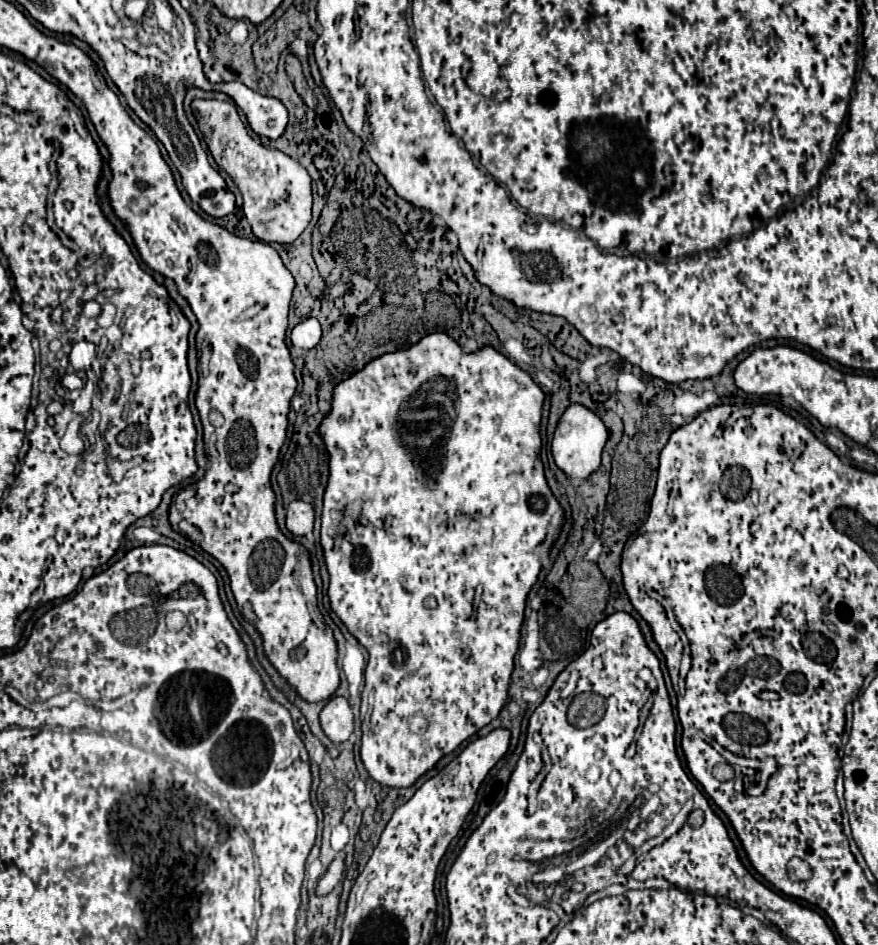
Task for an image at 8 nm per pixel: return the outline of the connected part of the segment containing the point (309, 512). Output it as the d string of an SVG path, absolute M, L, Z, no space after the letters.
M296 500L286 508L286 528L292 536L306 536L314 526L314 510L310 504Z

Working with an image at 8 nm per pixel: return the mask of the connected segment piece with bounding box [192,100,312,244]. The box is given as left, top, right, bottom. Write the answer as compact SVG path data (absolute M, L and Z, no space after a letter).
M194 100L192 112L212 158L238 186L244 198L242 208L254 236L268 244L294 242L312 218L312 180L306 168L284 152L252 140L236 112L236 106L230 102Z

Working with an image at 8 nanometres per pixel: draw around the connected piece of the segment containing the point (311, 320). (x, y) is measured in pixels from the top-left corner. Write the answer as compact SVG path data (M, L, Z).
M308 316L308 318L304 318L300 324L296 324L292 328L290 340L292 340L292 344L296 348L310 350L310 348L314 348L320 342L320 336L322 336L322 330L320 330L318 320L314 316Z

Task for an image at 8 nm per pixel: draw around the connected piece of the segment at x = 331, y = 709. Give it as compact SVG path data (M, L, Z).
M340 696L328 700L324 710L320 712L320 724L324 734L332 742L346 742L354 730L352 710L348 706L348 700Z

